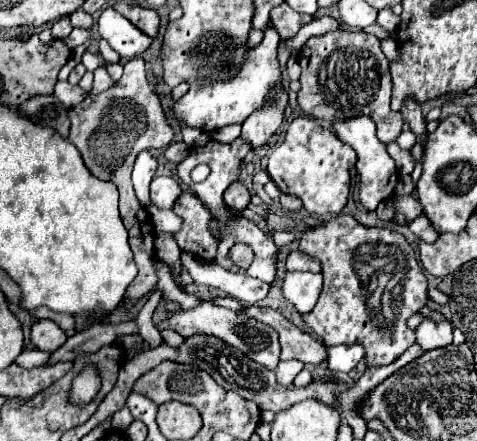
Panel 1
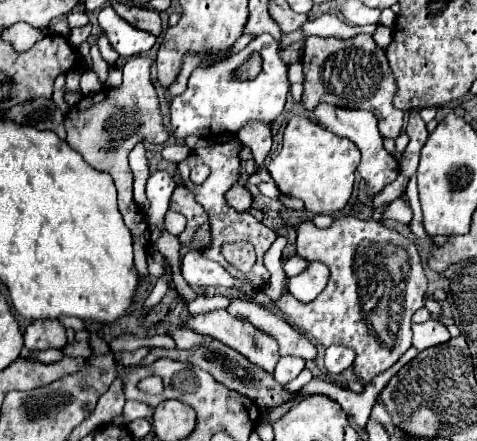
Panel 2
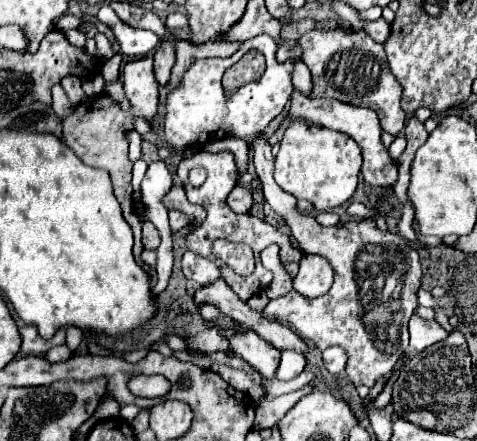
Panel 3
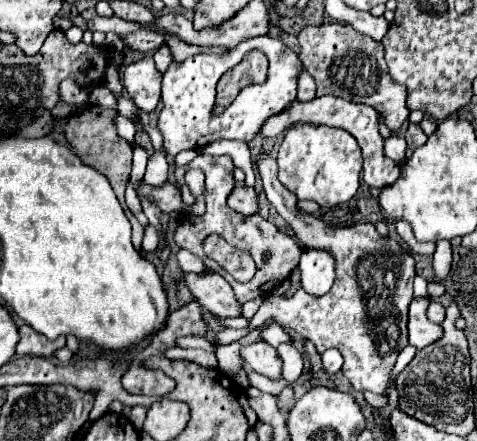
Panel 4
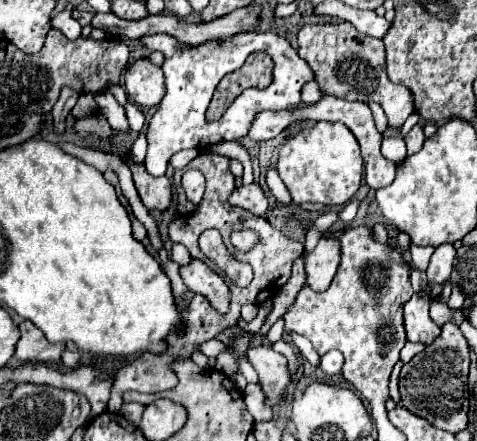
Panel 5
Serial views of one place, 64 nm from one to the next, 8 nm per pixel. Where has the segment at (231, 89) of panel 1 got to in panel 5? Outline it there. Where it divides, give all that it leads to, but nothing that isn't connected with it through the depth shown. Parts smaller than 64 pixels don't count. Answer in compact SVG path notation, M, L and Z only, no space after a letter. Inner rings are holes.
M238 32L236 36L230 36L228 40L208 40L198 46L188 46L176 40L168 34L154 34L142 38L146 48L156 50L164 54L162 66L166 96L158 104L158 110L148 122L146 138L148 138L148 152L144 158L144 166L152 176L162 176L166 172L168 160L172 154L196 148L204 150L206 146L224 142L224 140L240 140L246 136L248 124L252 116L260 110L292 110L300 106L300 92L304 84L312 82L316 74L308 66L304 58L298 56L298 52L290 46L290 42L284 36L272 34L272 32ZM256 50L274 52L274 82L272 86L264 88L262 92L242 92L232 106L222 114L220 120L214 124L206 124L206 108L214 94L216 84L224 78L226 72L234 72L242 66L242 62Z

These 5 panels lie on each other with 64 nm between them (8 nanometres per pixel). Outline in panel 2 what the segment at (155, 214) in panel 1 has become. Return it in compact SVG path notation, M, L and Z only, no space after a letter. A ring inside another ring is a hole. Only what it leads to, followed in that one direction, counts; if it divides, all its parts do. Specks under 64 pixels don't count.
M168 212L166 214L166 230L174 236L180 236L186 228L186 220L182 214L174 214L174 212Z

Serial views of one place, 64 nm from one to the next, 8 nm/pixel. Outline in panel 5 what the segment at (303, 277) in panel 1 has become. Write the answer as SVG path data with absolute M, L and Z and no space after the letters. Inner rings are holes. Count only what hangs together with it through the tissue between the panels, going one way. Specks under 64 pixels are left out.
M320 238L318 246L304 254L306 258L306 274L308 274L308 284L316 290L322 292L328 288L332 282L338 264L340 264L340 242L336 238Z

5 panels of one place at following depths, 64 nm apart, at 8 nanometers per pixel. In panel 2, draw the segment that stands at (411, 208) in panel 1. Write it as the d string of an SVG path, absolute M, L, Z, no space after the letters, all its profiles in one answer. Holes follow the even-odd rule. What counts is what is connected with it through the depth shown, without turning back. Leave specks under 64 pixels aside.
M397 198L388 204L381 222L393 217L402 218L402 223L409 225L413 217L413 211L401 198Z

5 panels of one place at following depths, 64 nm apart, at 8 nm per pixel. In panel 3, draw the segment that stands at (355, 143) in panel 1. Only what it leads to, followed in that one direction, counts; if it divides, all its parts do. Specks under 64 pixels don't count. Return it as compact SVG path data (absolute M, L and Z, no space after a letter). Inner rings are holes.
M294 88L291 98L291 108L290 112L288 112L288 120L308 120L312 124L326 126L330 130L346 132L362 148L362 156L364 156L362 178L368 180L372 186L378 186L378 188L396 184L396 180L398 180L398 166L388 156L388 150L382 144L382 140L380 140L380 130L382 128L380 128L380 122L378 122L378 114L372 108L352 106L352 104L344 104L344 102L332 100L332 98L306 98L306 96L302 96L298 92L297 88Z

